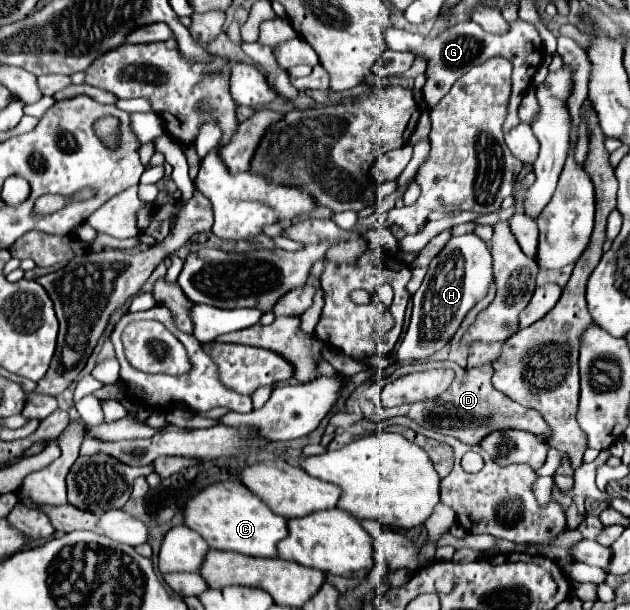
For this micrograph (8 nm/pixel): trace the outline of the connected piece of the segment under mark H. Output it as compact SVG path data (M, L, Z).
M463 234L451 238L445 244L445 248L431 260L421 288L413 294L411 324L395 356L369 356L363 358L363 363L369 368L384 370L393 363L429 358L433 352L447 346L451 336L457 332L461 320L465 318L465 314L481 298L485 298L491 282L493 282L493 260L489 246L475 234Z

